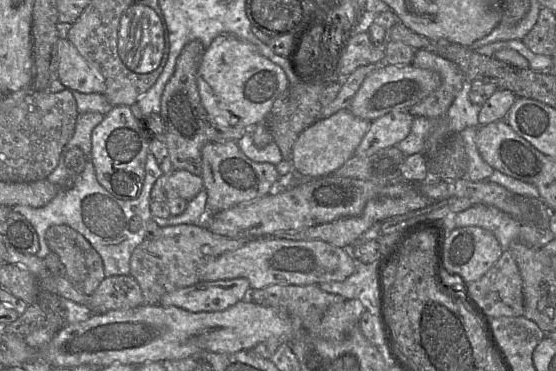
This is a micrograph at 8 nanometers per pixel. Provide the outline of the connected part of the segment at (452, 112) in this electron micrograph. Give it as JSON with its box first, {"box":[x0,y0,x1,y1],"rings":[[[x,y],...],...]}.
{"box":[446,80,481,134],"rings":[[[464,80],[462,89],[446,113],[446,119],[452,134],[459,134],[468,127],[480,127],[478,114],[481,106],[470,101],[470,91],[471,83]]]}

